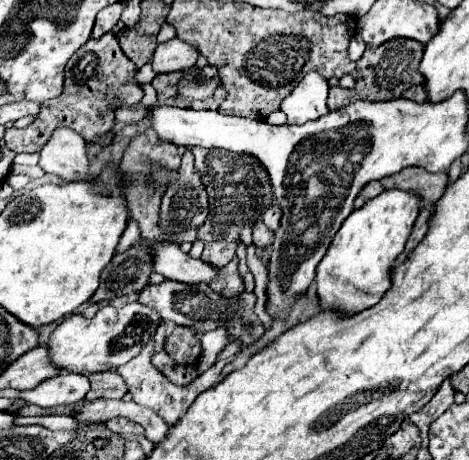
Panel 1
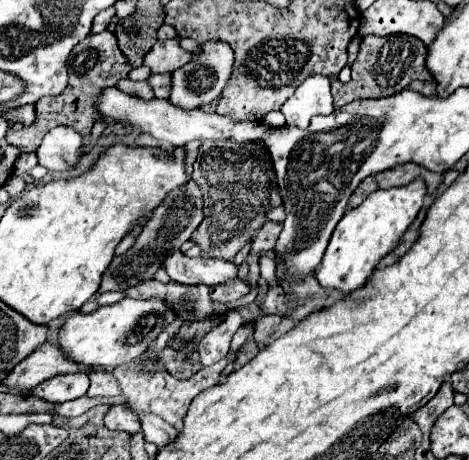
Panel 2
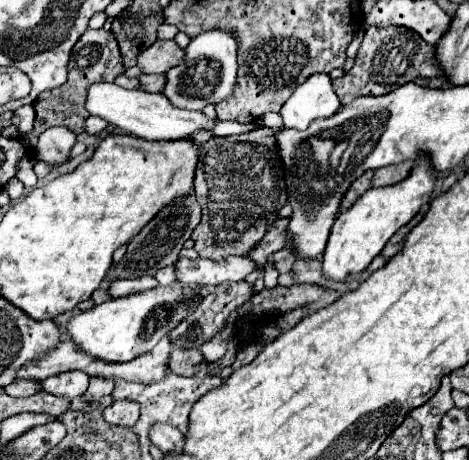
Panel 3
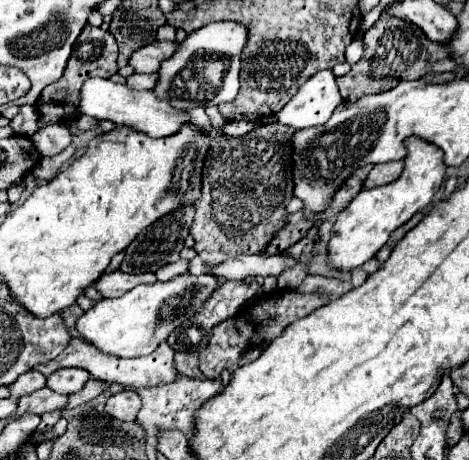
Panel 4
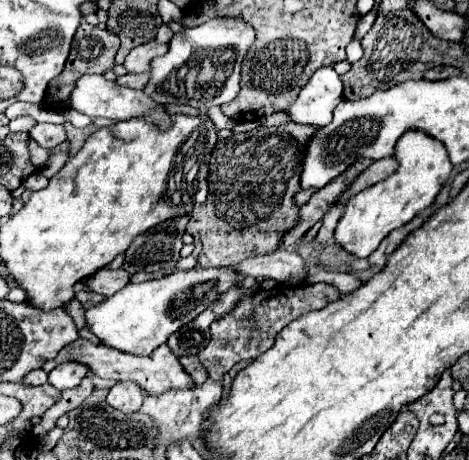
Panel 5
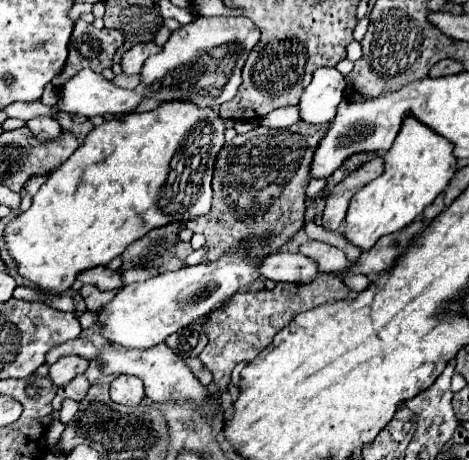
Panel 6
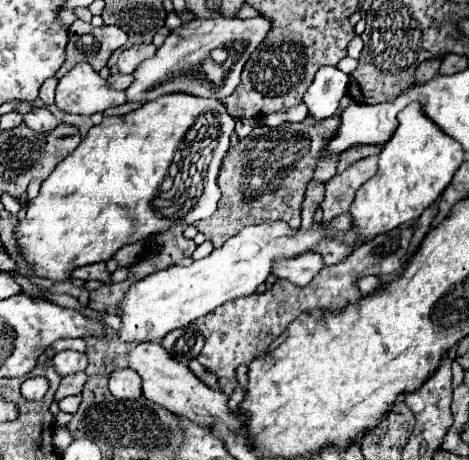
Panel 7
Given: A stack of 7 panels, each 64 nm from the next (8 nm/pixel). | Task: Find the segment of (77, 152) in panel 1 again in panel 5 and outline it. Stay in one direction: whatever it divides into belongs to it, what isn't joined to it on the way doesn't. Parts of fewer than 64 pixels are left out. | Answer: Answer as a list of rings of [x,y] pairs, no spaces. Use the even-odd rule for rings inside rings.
[[[36,124],[30,130],[30,136],[44,148],[54,148],[66,140],[64,126],[58,126],[58,124]]]

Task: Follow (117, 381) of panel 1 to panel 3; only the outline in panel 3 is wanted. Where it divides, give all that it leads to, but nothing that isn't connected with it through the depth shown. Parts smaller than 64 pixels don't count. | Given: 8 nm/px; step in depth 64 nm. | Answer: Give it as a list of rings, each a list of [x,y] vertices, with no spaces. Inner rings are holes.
[[[90,378],[90,386],[88,386],[88,390],[84,392],[82,398],[88,400],[88,402],[94,402],[94,400],[106,396],[106,394],[112,394],[112,390],[114,390],[114,380],[110,380],[110,378]]]

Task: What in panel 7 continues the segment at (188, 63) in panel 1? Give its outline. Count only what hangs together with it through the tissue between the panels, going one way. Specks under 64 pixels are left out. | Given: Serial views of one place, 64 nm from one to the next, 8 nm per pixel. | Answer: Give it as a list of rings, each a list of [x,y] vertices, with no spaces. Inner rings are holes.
[[[140,44],[140,46],[132,46],[132,48],[126,48],[120,58],[118,58],[118,70],[120,74],[132,74],[136,70],[136,66],[146,60],[146,58],[152,58],[156,54],[156,46],[154,44]]]

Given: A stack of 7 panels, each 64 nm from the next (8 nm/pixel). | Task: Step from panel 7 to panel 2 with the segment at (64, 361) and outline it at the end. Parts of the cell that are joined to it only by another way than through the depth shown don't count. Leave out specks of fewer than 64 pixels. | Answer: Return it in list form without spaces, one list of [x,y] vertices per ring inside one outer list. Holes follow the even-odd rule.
[[[84,372],[60,374],[38,384],[32,390],[32,396],[44,398],[48,402],[68,402],[68,400],[76,400],[84,396],[88,386],[90,386],[90,380],[88,380],[88,374]]]

